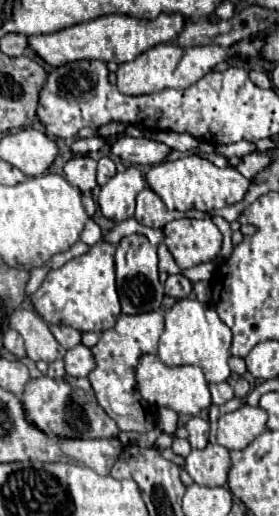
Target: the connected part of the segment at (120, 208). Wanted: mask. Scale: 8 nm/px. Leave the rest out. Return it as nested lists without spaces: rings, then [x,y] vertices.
[[[136,167],[116,173],[100,191],[98,205],[104,217],[124,221],[134,215],[134,197],[146,187],[146,177]]]

